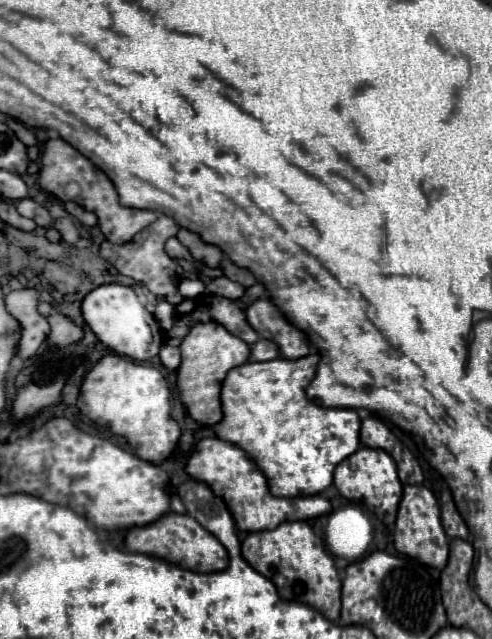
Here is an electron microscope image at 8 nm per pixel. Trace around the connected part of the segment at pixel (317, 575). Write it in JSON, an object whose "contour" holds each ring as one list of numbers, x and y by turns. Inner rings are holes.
{"contour":[[283,522,275,530,249,534,241,544,241,554,261,576,271,580,279,596,287,602,307,604,335,622,341,610,341,580,323,542,309,528,307,522]]}

